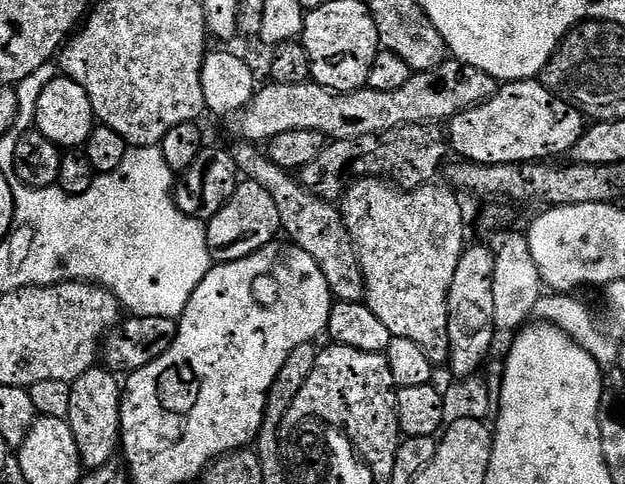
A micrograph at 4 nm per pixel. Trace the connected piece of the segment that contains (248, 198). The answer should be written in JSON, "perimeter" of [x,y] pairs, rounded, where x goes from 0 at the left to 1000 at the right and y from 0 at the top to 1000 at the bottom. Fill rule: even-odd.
{"perimeter":[[[392,372],[381,382],[366,419],[344,448],[333,452],[334,521],[349,543],[381,541],[422,508],[438,506],[445,498],[443,481],[448,486],[451,475],[446,430],[434,399],[414,380]]]}

